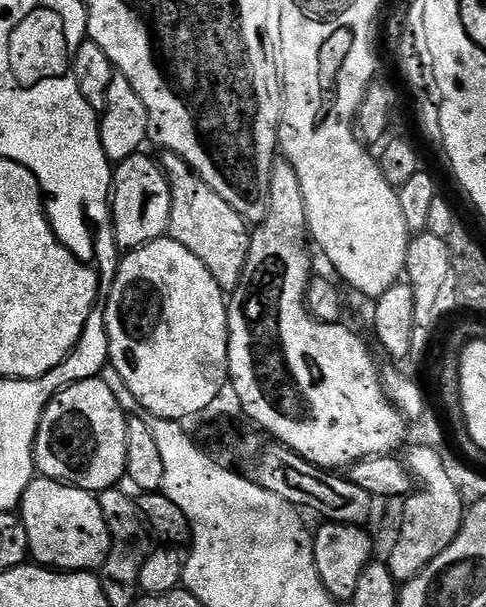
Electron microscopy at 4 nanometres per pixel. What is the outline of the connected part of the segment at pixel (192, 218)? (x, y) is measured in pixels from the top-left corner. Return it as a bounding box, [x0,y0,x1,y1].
[161,151,252,293]

